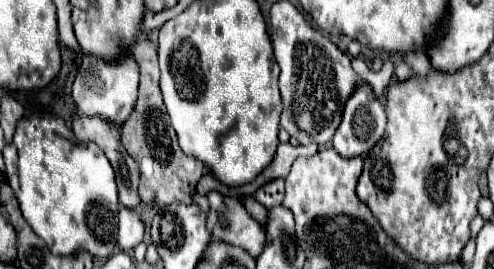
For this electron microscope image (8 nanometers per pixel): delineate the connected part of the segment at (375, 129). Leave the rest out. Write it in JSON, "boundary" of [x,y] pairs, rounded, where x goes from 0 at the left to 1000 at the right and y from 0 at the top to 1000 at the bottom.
{"boundary":[[[745,312],[725,320],[700,379],[692,454],[672,513],[676,558],[696,580],[733,580],[761,543],[781,476],[781,424],[773,379],[757,357]]]}

